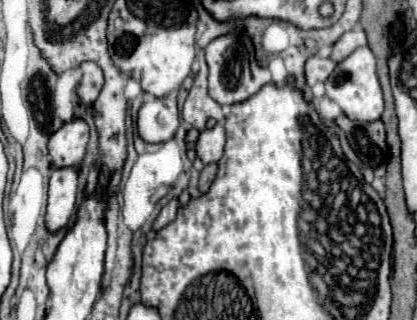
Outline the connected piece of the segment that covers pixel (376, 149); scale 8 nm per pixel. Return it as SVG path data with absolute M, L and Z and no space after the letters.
M339 116L335 124L347 134L347 140L355 154L361 158L361 162L367 162L375 176L385 176L385 164L387 164L387 142L385 142L385 128L383 122L353 122L347 116Z

